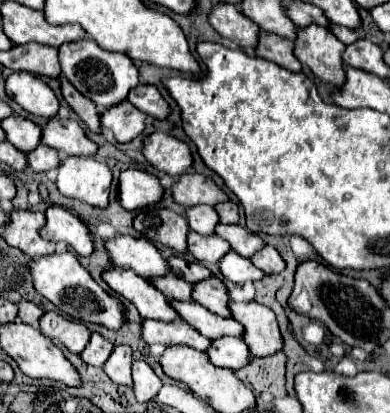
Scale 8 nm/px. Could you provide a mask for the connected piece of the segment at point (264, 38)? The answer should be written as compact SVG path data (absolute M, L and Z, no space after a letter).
M260 31L258 45L256 45L256 55L266 57L268 61L278 63L284 69L290 69L290 71L296 71L296 73L302 69L300 61L294 57L294 43L290 39L280 37L280 35Z

